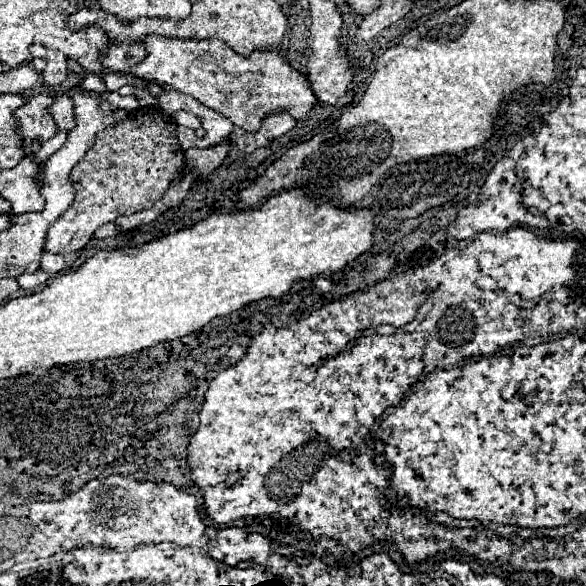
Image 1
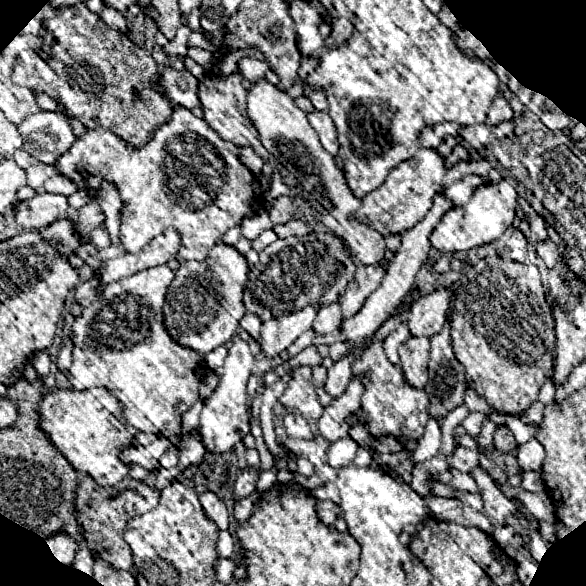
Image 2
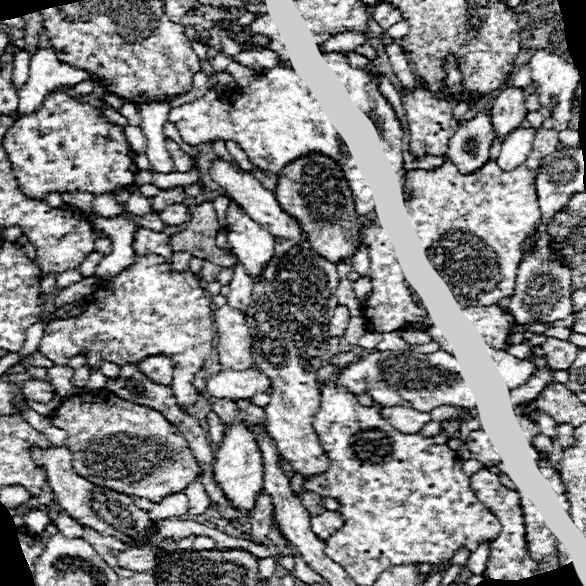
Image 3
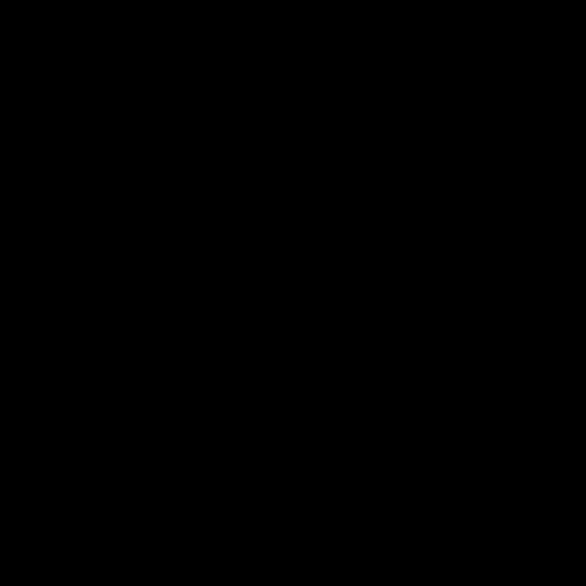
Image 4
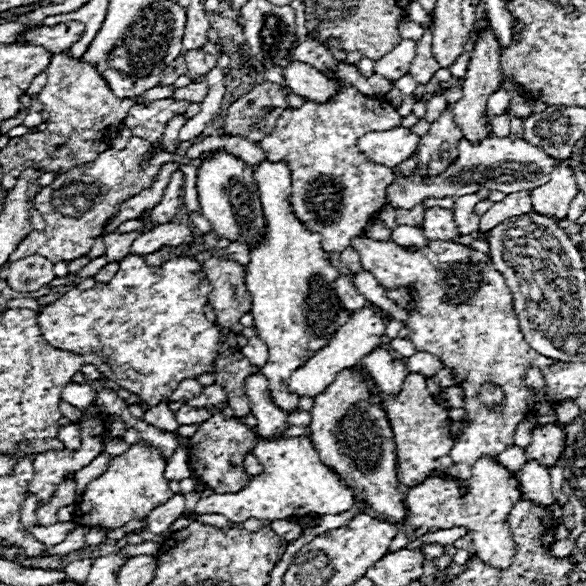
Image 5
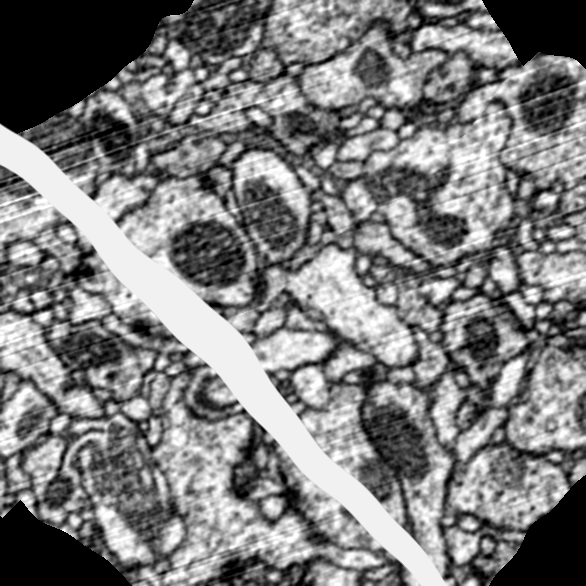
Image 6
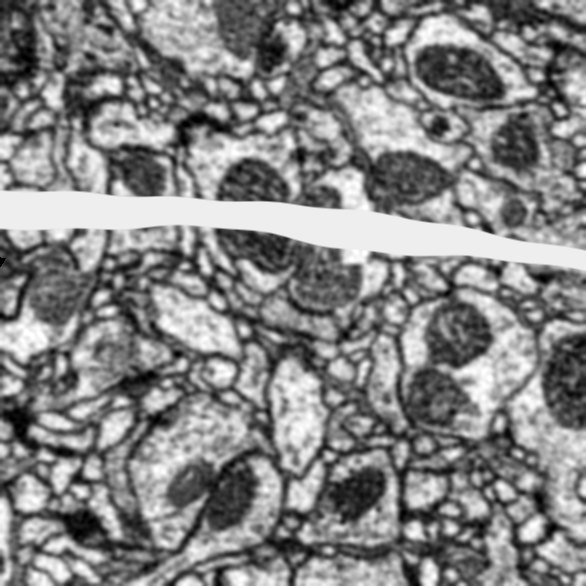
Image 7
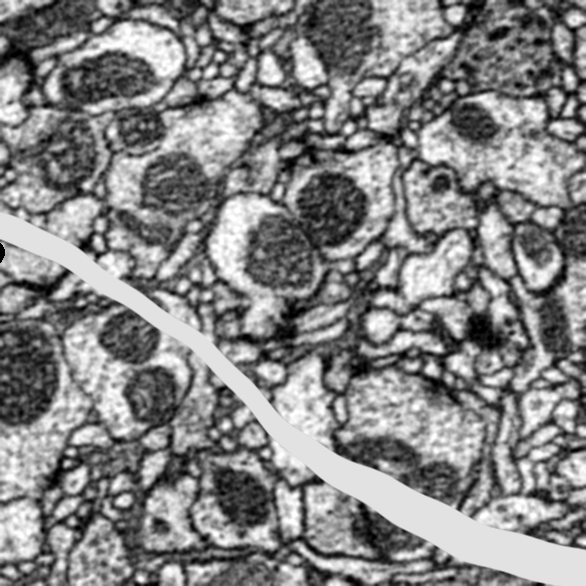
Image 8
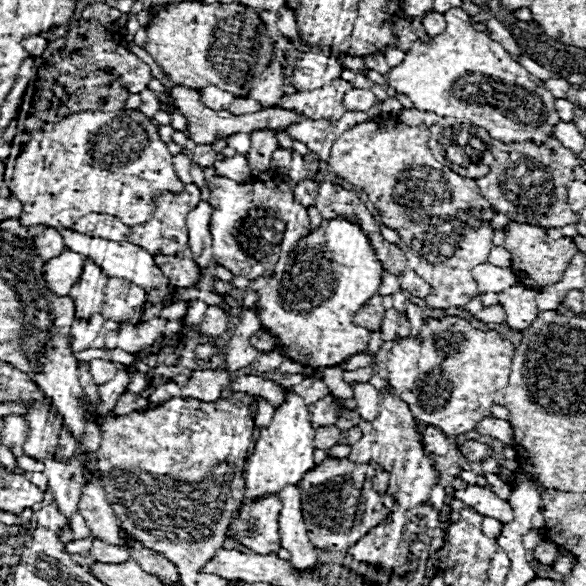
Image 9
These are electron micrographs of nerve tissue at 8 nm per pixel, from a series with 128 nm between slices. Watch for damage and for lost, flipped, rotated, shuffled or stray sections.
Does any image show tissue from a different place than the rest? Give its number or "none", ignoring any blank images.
1

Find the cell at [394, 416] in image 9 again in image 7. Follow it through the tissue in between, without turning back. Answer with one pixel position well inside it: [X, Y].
[383, 390]

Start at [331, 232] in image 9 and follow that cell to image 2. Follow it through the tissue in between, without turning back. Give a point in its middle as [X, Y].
[490, 211]

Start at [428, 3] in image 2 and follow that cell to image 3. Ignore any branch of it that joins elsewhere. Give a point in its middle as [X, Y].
[432, 583]

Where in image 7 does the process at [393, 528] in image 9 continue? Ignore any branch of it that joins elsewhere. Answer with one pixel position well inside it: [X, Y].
[422, 490]

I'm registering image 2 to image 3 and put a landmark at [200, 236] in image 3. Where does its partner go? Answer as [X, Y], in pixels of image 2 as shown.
[293, 400]

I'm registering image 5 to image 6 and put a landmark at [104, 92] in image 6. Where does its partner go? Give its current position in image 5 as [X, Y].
[261, 21]

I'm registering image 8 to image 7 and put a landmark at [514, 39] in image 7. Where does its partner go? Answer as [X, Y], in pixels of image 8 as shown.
[69, 28]

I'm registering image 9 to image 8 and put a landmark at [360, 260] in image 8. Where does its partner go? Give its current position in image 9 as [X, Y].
[233, 274]

